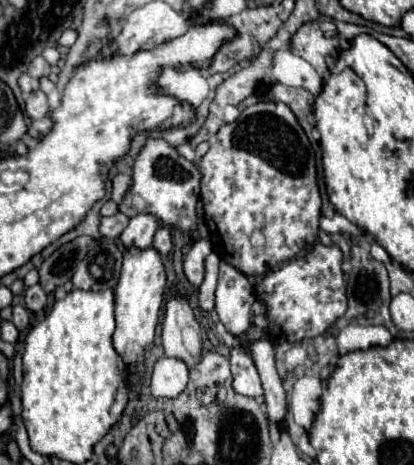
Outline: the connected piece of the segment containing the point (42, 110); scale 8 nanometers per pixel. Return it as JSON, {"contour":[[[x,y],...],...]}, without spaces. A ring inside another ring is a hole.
{"contour":[[[37,89],[27,97],[27,107],[25,107],[27,115],[35,121],[35,119],[43,119],[49,113],[49,103],[47,103],[47,95]]]}

